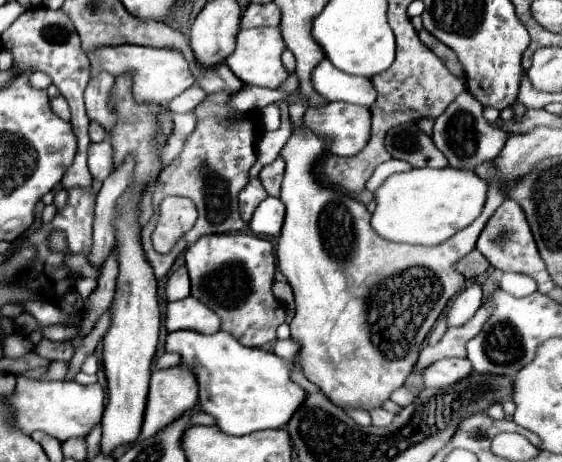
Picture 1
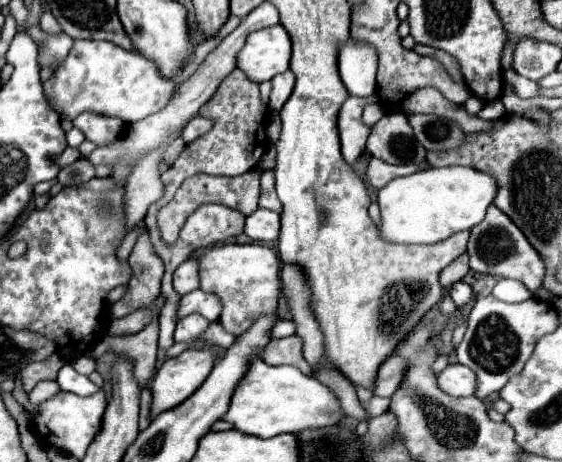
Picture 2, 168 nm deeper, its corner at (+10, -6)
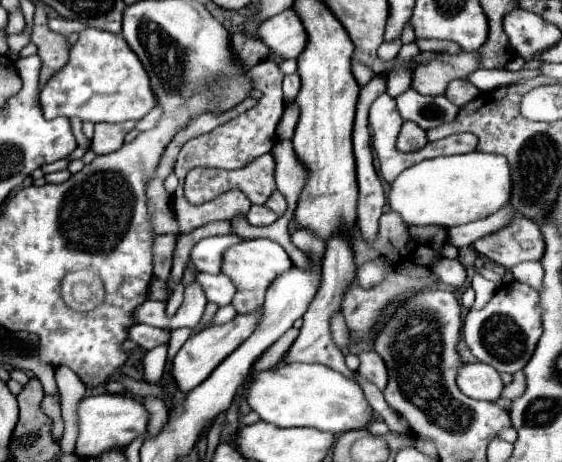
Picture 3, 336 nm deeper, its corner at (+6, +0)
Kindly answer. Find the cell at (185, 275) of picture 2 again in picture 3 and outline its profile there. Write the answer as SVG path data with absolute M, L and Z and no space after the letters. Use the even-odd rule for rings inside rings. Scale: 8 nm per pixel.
M228 233L228 235L214 235L214 237L206 237L200 243L194 245L192 249L192 263L196 265L198 271L206 271L206 273L220 273L222 271L222 257L224 251L236 243L240 243L242 237L238 237L236 233Z

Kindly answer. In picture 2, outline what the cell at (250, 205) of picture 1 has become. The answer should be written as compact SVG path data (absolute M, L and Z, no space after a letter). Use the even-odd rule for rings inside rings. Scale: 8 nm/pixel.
M252 169L244 175L238 177L210 177L210 175L196 175L188 181L182 183L182 187L176 191L174 199L162 207L158 213L158 229L162 231L162 241L164 243L176 243L178 231L182 229L182 223L185 223L189 215L196 208L206 203L222 203L230 209L238 209L244 215L250 215L258 209L258 197L260 197L260 171Z

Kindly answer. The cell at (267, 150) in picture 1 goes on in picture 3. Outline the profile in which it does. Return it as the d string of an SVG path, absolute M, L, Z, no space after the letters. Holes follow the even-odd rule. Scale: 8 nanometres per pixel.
M298 73L286 75L284 77L284 99L286 99L286 103L292 103L296 99L298 91L300 91L300 77L298 77Z

